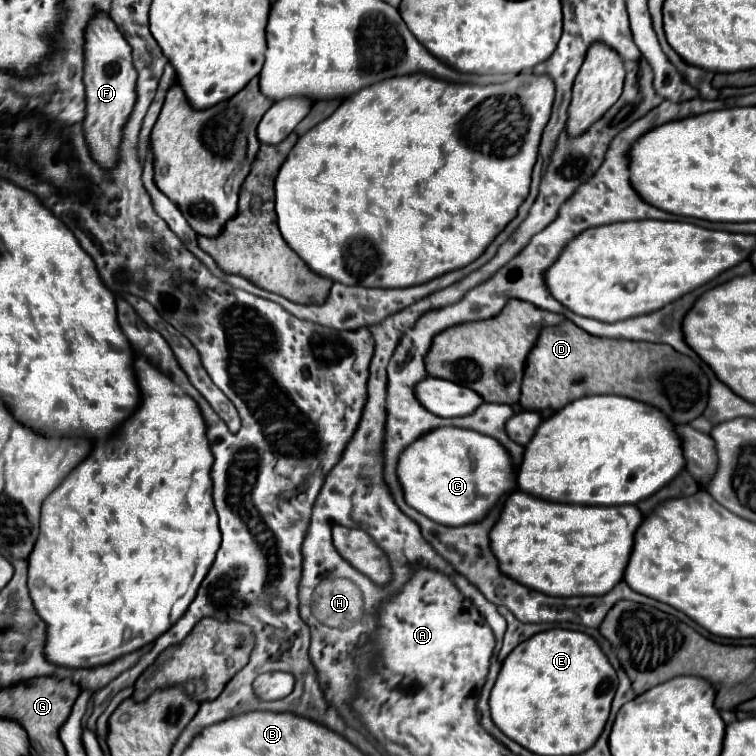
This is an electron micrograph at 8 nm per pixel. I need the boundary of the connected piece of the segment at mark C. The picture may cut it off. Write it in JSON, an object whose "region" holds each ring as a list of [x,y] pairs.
{"region":[[[454,426],[430,430],[408,444],[398,458],[396,472],[404,500],[420,514],[446,526],[482,520],[502,494],[516,490],[516,472],[508,452],[490,436]]]}

